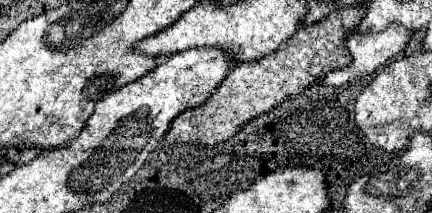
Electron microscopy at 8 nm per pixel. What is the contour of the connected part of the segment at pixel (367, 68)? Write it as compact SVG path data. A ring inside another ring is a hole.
M397 24L377 34L365 36L355 34L353 38L347 38L345 48L351 54L351 64L339 72L331 72L325 78L315 80L315 86L345 86L351 80L373 74L387 60L397 56L405 48L409 38L411 32L407 32L403 26Z

